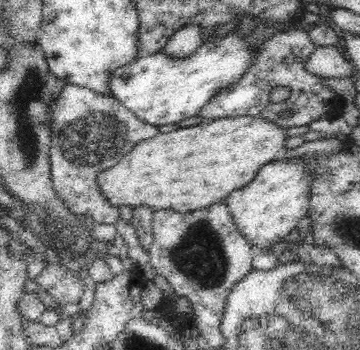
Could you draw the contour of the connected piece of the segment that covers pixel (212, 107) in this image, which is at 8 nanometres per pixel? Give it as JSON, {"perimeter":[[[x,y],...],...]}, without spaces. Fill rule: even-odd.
{"perimeter":[[[288,29],[285,32],[274,33],[266,40],[261,49],[256,52],[246,75],[238,83],[220,89],[220,92],[216,93],[196,115],[202,117],[204,121],[209,121],[216,118],[252,114],[254,117],[262,116],[276,121],[280,126],[286,128],[302,127],[302,125],[308,125],[318,119],[342,116],[342,97],[338,96],[332,88],[324,85],[322,78],[304,68],[304,61],[316,49],[308,32],[302,29]],[[278,85],[290,87],[291,92],[288,99],[274,103],[270,100],[270,91]],[[282,111],[290,111],[290,116],[280,117]]]}

